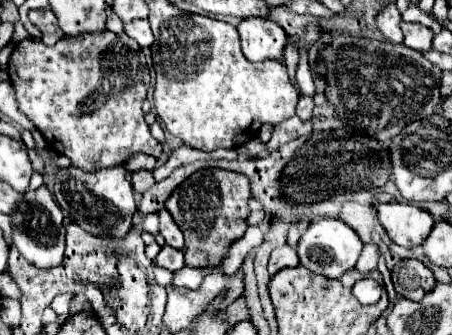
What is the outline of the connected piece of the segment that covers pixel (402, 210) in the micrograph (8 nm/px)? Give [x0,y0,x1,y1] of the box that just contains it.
[376,202,434,248]

